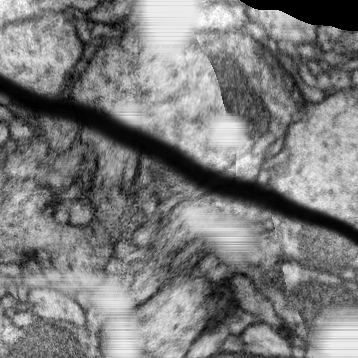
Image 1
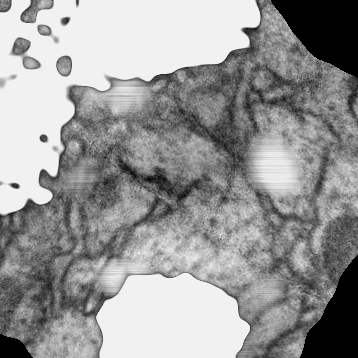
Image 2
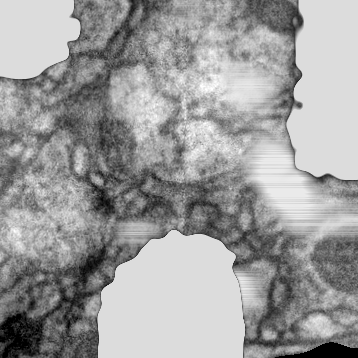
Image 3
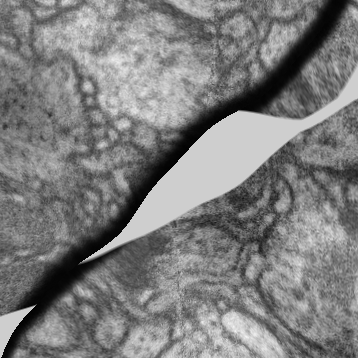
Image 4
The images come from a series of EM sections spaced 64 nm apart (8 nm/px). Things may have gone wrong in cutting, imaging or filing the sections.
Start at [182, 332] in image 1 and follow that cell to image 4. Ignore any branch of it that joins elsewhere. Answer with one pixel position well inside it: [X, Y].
[147, 344]

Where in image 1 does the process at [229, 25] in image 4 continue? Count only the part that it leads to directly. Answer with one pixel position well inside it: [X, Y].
[117, 4]

